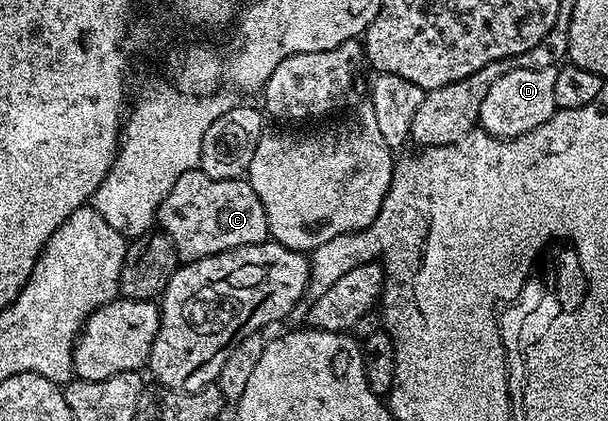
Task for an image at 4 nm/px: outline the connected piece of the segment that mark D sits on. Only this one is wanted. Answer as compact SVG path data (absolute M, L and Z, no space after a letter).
M557 66L546 69L514 69L498 77L479 107L479 126L496 138L512 138L544 124L557 110L554 101Z

